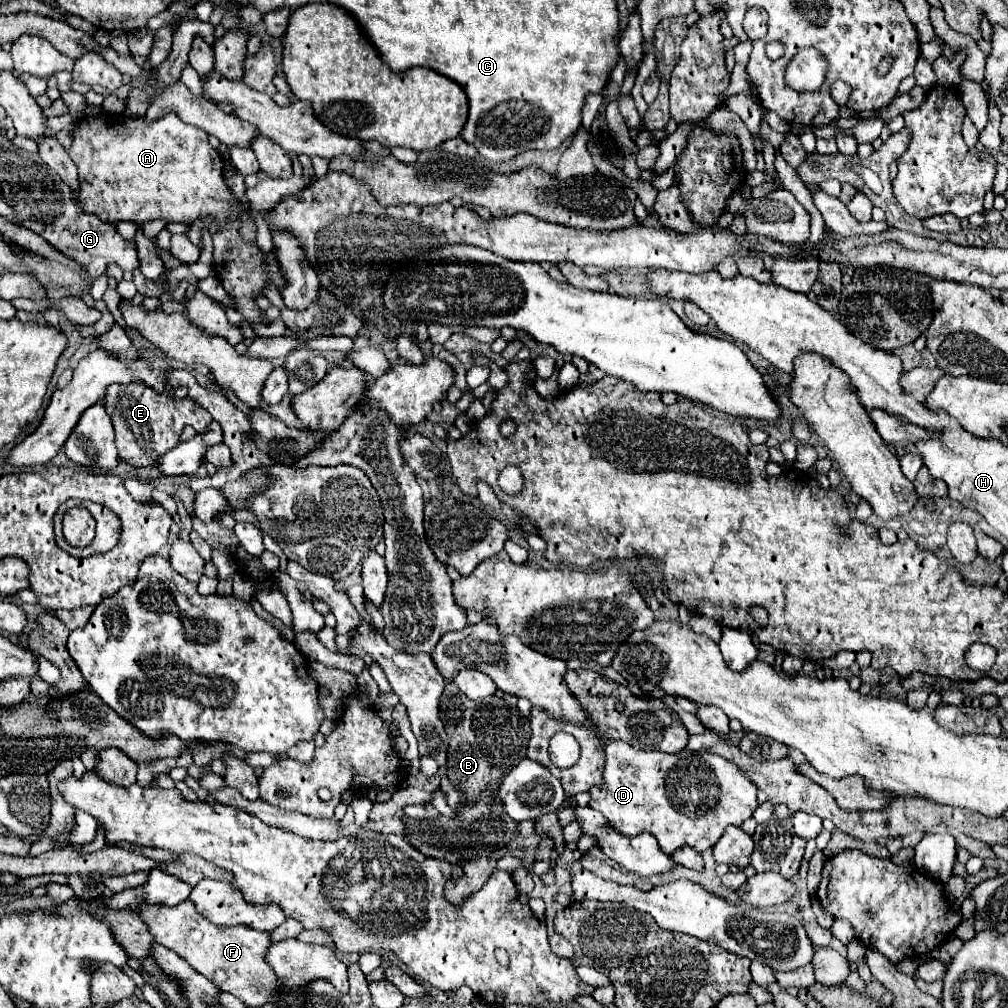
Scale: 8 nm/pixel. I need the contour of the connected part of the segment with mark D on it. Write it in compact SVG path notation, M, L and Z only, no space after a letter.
M603 741L603 785L591 787L589 807L603 813L613 829L625 837L651 833L659 847L671 855L679 845L691 845L699 853L713 847L729 825L751 819L757 803L757 787L741 769L709 751L661 753L639 751L625 741Z

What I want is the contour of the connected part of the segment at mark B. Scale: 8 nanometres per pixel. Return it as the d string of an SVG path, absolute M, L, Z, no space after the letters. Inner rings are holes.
M447 683L445 691L441 695L441 721L445 725L445 731L449 735L449 747L447 747L447 777L453 781L453 787L465 797L463 807L453 809L457 817L435 817L435 819L413 819L405 817L405 841L415 847L419 853L435 859L443 859L447 863L463 863L465 859L479 857L479 855L493 855L501 849L505 849L511 841L515 839L525 839L527 837L527 827L533 825L531 821L515 821L507 817L507 813L501 807L501 801L495 799L495 791L501 785L501 777L507 775L519 761L525 759L527 755L527 743L531 739L531 729L529 729L529 719L521 715L521 711L513 705L507 705L501 697L493 695L481 703L469 701L463 697L459 691L455 691L455 685Z

